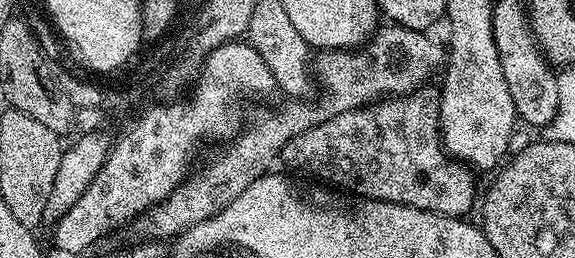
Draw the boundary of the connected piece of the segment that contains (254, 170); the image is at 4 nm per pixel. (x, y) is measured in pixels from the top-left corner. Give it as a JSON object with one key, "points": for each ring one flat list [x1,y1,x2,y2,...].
{"points":[[391,22,385,23,385,25,385,28,384,25,377,27,376,31,355,50,321,51,317,55,320,57,317,60,315,57,314,60,314,76,319,87,320,84,324,87,324,93,320,97,318,97,319,95,315,97,315,100,317,99,316,104,308,104,312,102,286,102,290,104,282,105,277,112,268,112,265,116,258,117,248,129,245,127,227,145,229,148,209,168,204,168,201,172,196,173,193,171,184,183,179,184,165,200,161,200,159,204,153,204,147,212,143,212,131,221,130,229,132,228,132,236,136,239,136,242,164,242,167,236,175,238,184,229,221,212,230,202,234,202,234,198,238,198,238,194,242,194,242,190,246,190,246,186,250,186,259,176,265,175,271,169,268,167,275,160,278,160,278,157,283,153,286,142,290,142,290,138,294,138,338,114,349,112,352,108,375,104,385,98,395,98,423,89,427,85,424,83,435,74,436,67,438,67,438,72,441,65,445,63,446,52,441,41,439,44,438,41,431,40,428,37,429,33,424,30,404,28,400,24]]}

